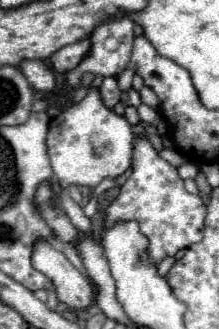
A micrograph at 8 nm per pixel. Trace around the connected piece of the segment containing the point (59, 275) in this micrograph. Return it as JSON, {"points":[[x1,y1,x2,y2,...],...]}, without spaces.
{"points":[[41,238,35,242,31,264,53,282,59,302,73,310,81,310,91,304,95,294,93,284,67,260,61,250,57,250,51,240]]}

